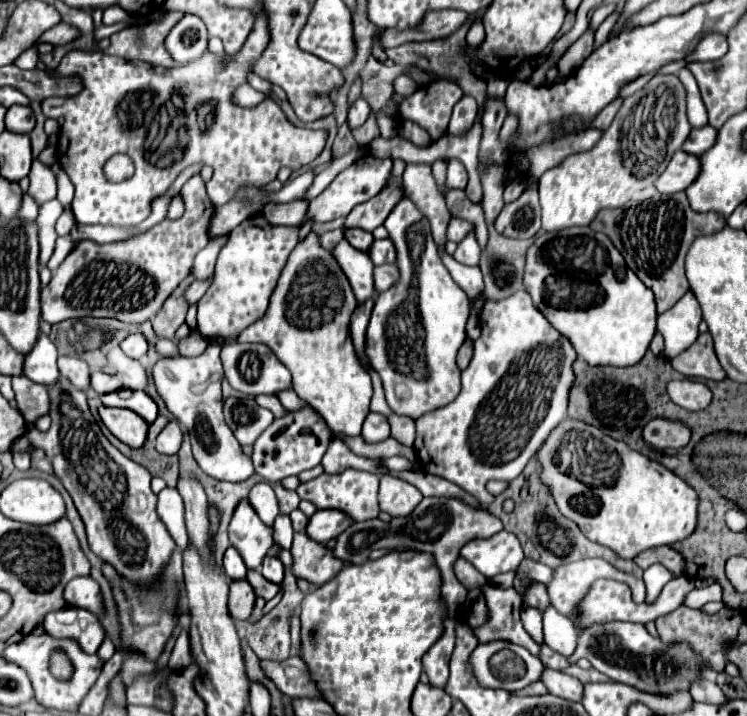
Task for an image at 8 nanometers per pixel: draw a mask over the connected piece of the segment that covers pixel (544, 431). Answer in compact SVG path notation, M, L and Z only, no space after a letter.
M518 290L516 294L502 298L502 300L486 300L482 310L480 310L480 326L482 326L482 336L474 342L474 356L470 366L462 372L462 392L458 394L458 398L454 402L450 402L448 406L444 406L442 410L434 410L432 414L424 414L424 418L418 418L416 422L416 442L414 442L414 450L418 460L422 462L422 470L426 474L432 476L440 476L446 478L454 484L458 484L462 490L466 490L468 494L472 494L480 504L490 504L494 502L494 496L486 490L486 482L488 480L514 480L516 476L520 476L520 472L526 468L528 460L536 454L536 450L542 446L542 442L546 440L546 436L550 434L550 430L556 428L556 424L560 420L566 418L566 408L568 408L568 390L572 386L572 362L576 360L576 352L572 348L572 344L568 342L568 338L564 338L558 330L554 330L550 326L550 322L532 306L530 294L526 290Z

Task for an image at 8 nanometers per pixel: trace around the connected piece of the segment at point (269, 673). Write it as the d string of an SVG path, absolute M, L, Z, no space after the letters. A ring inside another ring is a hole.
M292 656L282 662L260 660L260 666L266 678L270 678L282 694L290 698L320 698L316 684L306 674L308 668L300 662L300 656Z

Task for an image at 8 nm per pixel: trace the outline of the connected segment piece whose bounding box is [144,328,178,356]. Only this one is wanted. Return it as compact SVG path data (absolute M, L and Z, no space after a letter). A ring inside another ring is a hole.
M144 328L144 334L146 334L148 342L156 346L158 354L162 354L162 356L170 356L170 354L178 354L178 350L176 350L176 344L174 344L174 342L168 342L168 340L164 340L164 338L156 336L156 332L152 332L150 328Z

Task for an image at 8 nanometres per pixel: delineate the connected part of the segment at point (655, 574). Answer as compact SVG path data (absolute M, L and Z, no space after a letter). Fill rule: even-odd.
M654 564L650 568L644 570L644 582L646 582L646 602L654 602L660 594L660 590L664 588L664 584L668 584L670 580L674 580L674 574L662 566L662 564Z

